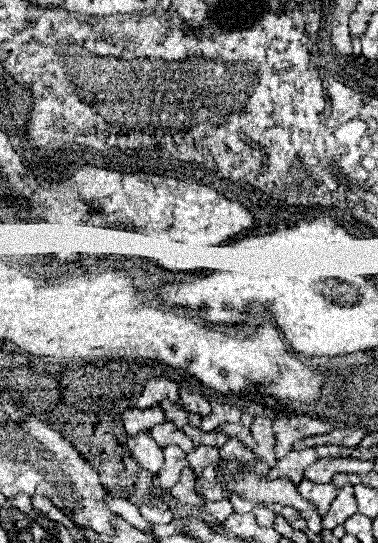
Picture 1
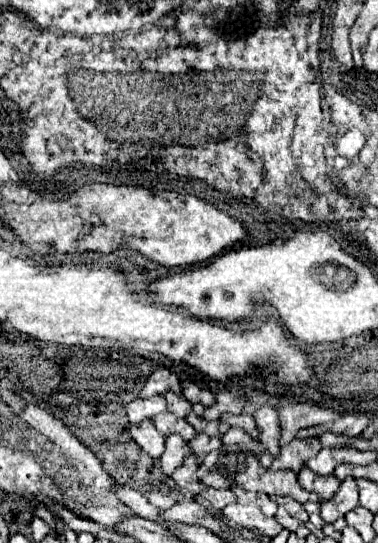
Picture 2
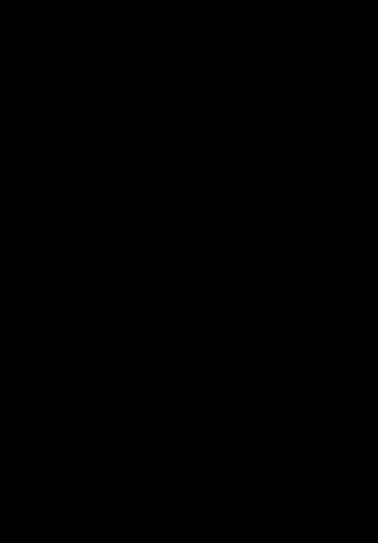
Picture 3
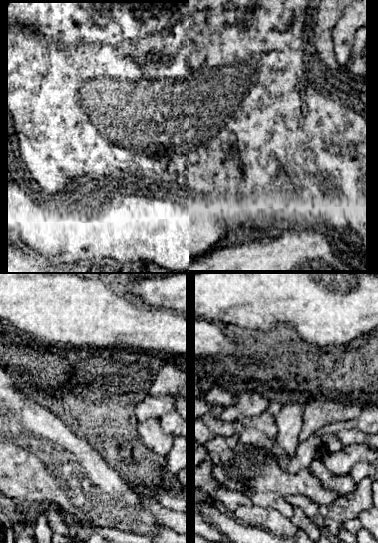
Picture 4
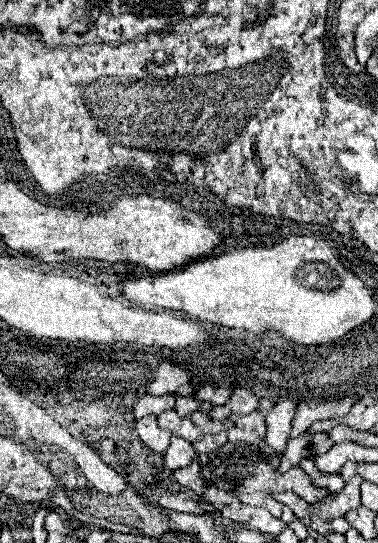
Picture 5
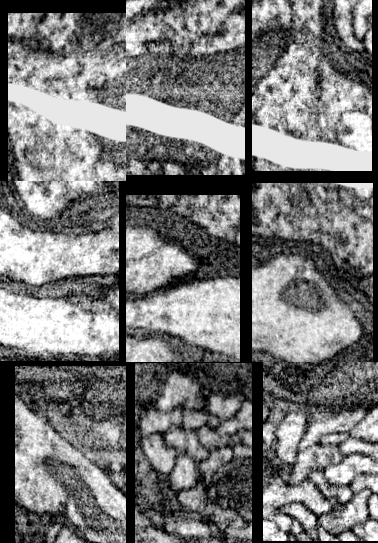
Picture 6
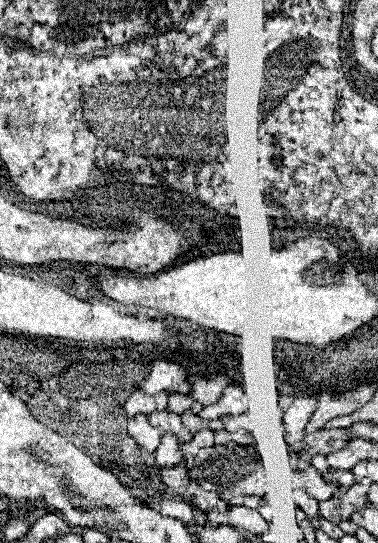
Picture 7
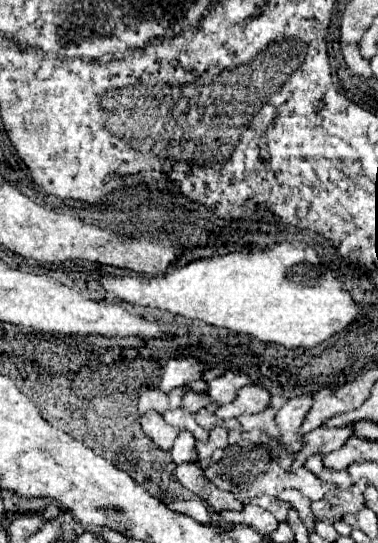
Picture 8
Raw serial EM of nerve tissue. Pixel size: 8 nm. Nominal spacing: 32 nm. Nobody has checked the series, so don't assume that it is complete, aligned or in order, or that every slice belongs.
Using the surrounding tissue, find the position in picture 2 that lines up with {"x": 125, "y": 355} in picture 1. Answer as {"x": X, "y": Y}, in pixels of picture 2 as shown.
{"x": 125, "y": 349}

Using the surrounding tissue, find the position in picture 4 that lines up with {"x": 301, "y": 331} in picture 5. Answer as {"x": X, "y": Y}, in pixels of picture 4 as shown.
{"x": 314, "y": 332}

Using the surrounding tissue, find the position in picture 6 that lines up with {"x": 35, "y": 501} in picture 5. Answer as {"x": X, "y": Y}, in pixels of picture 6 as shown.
{"x": 47, "y": 514}

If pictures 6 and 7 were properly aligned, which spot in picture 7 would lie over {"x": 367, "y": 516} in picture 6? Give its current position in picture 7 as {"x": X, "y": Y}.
{"x": 366, "y": 504}

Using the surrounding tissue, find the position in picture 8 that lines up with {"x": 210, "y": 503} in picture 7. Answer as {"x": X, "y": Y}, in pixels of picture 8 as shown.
{"x": 224, "y": 502}

